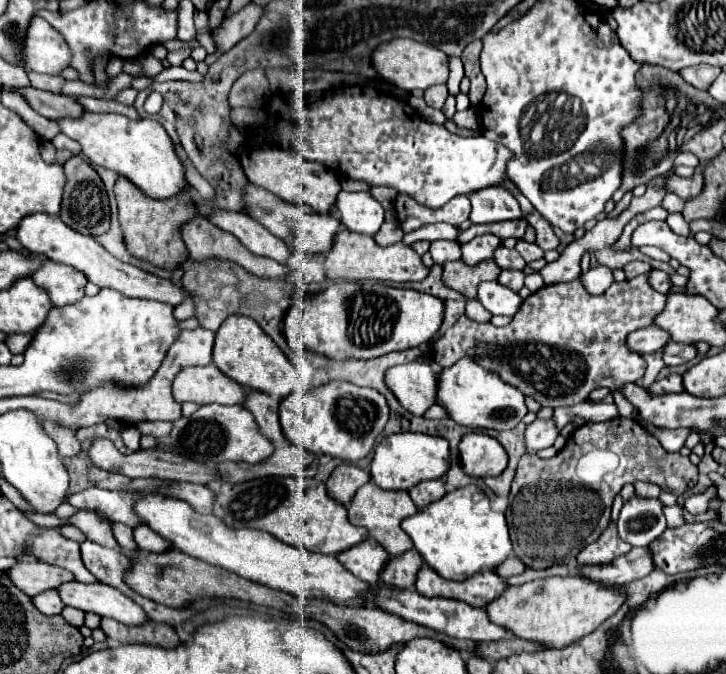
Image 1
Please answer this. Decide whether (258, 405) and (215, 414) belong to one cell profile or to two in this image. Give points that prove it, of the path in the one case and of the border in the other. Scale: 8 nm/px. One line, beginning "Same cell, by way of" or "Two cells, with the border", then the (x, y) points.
Two cells, with the border (245, 405), (252, 413), (252, 416), (254, 416), (260, 432), (270, 442), (273, 442), (275, 447)

